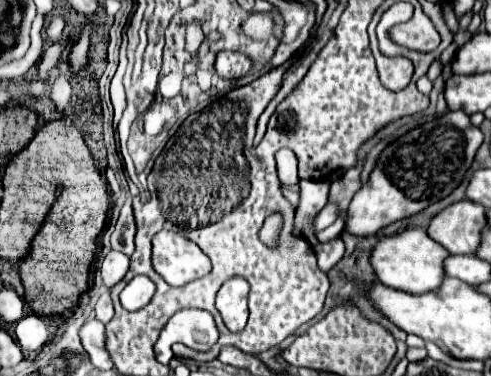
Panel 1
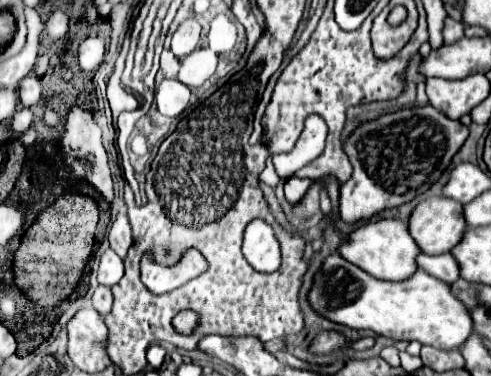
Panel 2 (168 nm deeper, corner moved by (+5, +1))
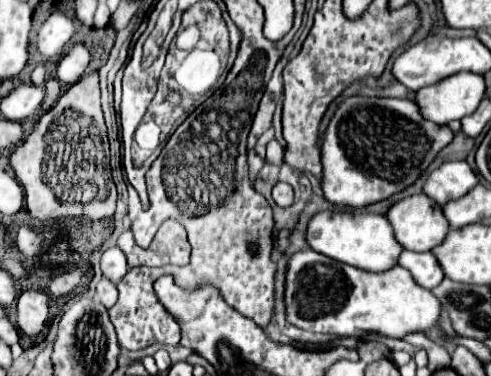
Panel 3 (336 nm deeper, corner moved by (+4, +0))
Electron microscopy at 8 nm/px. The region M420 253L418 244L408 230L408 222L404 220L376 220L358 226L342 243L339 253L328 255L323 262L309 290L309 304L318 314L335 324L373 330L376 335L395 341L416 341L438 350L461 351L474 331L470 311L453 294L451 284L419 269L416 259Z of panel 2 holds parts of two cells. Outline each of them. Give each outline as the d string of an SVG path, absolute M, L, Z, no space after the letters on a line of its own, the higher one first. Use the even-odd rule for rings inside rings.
M376 220L351 231L339 249L342 258L364 270L364 272L389 282L408 281L419 270L417 257L421 253L418 244L410 235L408 222L404 220Z
M339 253L328 255L323 263L320 271L313 278L308 300L318 314L331 322L343 324L352 329L373 330L376 335L395 341L416 341L423 346L432 346L438 350L461 351L463 346L467 345L467 340L474 331L474 323L466 304L453 294L451 284L434 278L421 269L417 270L412 278L408 278L408 281L378 280L342 258Z

